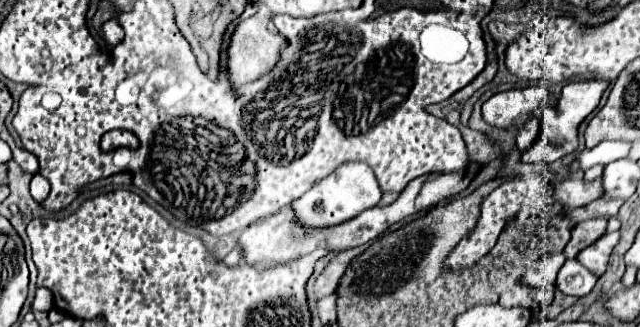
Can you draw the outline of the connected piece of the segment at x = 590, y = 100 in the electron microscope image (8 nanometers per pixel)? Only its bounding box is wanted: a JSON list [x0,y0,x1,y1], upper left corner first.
[522,81,608,163]

